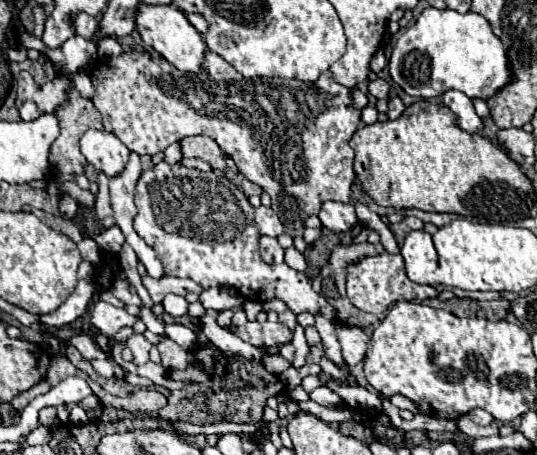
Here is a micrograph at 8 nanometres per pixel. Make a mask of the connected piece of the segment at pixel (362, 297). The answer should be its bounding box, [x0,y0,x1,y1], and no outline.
[347,253,439,313]

